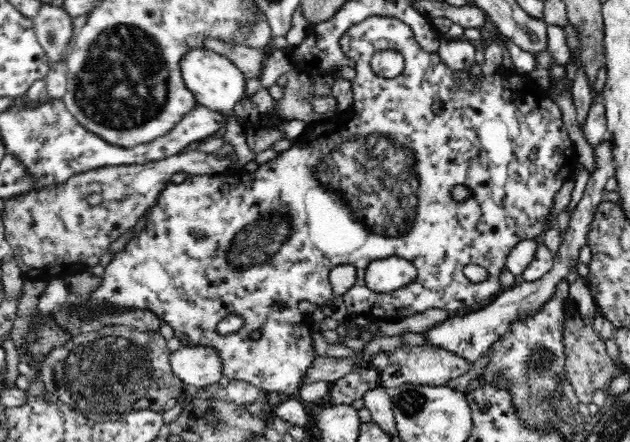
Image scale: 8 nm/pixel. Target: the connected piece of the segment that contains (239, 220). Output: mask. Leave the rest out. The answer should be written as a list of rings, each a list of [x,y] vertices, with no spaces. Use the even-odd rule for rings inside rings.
[[[370,16],[363,22],[357,23],[349,27],[344,35],[340,37],[340,47],[342,51],[354,61],[354,69],[356,70],[356,76],[352,79],[351,85],[353,90],[353,102],[350,108],[344,111],[338,111],[337,114],[332,114],[324,118],[319,118],[317,121],[309,123],[306,132],[296,139],[292,143],[288,150],[282,151],[274,159],[260,164],[259,167],[253,171],[236,170],[234,172],[221,172],[218,175],[194,175],[189,176],[180,185],[176,183],[169,183],[166,188],[160,193],[157,198],[155,205],[147,213],[148,221],[146,221],[146,227],[139,231],[138,237],[133,237],[128,241],[128,245],[124,251],[120,251],[113,256],[112,261],[105,266],[104,274],[101,277],[100,285],[89,295],[85,295],[81,305],[84,306],[86,312],[90,314],[100,314],[103,310],[148,310],[152,314],[168,323],[177,335],[187,335],[190,339],[190,343],[198,347],[211,347],[217,351],[222,362],[222,373],[226,375],[228,379],[245,381],[261,389],[264,395],[283,395],[287,396],[298,391],[301,381],[305,376],[305,371],[310,367],[312,361],[317,356],[312,345],[311,334],[308,328],[308,324],[304,322],[305,316],[301,314],[298,303],[300,301],[310,301],[316,303],[319,307],[324,305],[326,301],[330,301],[336,293],[331,286],[329,280],[329,273],[333,267],[337,265],[352,264],[356,267],[356,283],[352,289],[348,289],[344,296],[345,307],[348,309],[350,315],[367,315],[370,317],[385,317],[389,319],[402,320],[407,317],[411,317],[428,309],[440,309],[445,310],[450,316],[466,315],[467,313],[480,310],[484,305],[492,302],[503,290],[500,284],[500,273],[506,271],[506,258],[515,245],[518,245],[520,241],[524,240],[535,240],[536,237],[544,235],[544,224],[546,220],[552,215],[552,209],[554,207],[555,195],[562,189],[564,183],[568,180],[574,180],[576,171],[578,171],[579,160],[577,159],[576,150],[572,140],[570,139],[568,130],[563,122],[563,113],[561,112],[560,106],[544,106],[538,107],[538,95],[534,93],[512,93],[512,68],[506,68],[504,73],[498,75],[495,72],[492,75],[482,77],[477,75],[472,77],[468,74],[468,71],[462,69],[462,71],[454,71],[450,67],[446,67],[444,61],[440,59],[437,53],[428,53],[424,50],[421,45],[415,39],[415,35],[411,30],[411,27],[406,25],[403,21],[394,17],[380,17]],[[384,49],[390,49],[397,51],[404,58],[404,67],[402,73],[393,78],[384,78],[376,75],[372,66],[370,66],[370,59],[374,53],[378,51],[384,51]],[[434,103],[440,103],[442,105],[442,113],[434,114],[432,112],[432,105]],[[389,136],[393,141],[397,141],[402,149],[406,151],[406,157],[402,157],[402,165],[394,165],[394,161],[388,161],[386,157],[379,163],[383,167],[412,167],[412,175],[418,176],[418,205],[416,205],[416,219],[414,223],[409,227],[408,231],[402,232],[396,237],[387,237],[387,235],[378,235],[376,232],[370,230],[370,227],[366,226],[359,217],[355,217],[355,213],[351,211],[351,207],[343,204],[339,204],[338,200],[333,195],[328,195],[325,192],[325,185],[321,183],[315,175],[312,173],[312,169],[316,169],[316,164],[322,161],[324,155],[330,156],[330,153],[342,143],[342,141],[348,141],[348,139],[356,139],[356,137],[379,137]],[[456,185],[468,185],[471,197],[466,202],[458,203],[452,199],[452,189]],[[280,216],[280,223],[286,223],[289,227],[288,241],[284,241],[280,245],[280,251],[276,251],[274,257],[270,257],[269,260],[263,262],[251,263],[248,268],[238,268],[234,264],[228,262],[229,256],[231,255],[232,245],[237,237],[238,233],[242,229],[246,229],[248,226],[252,226],[261,220],[268,220]],[[395,256],[402,259],[408,259],[412,261],[414,267],[417,269],[417,276],[414,281],[411,281],[407,286],[401,287],[396,291],[391,292],[376,292],[366,286],[364,282],[364,273],[366,273],[366,267],[376,261],[376,259],[386,259],[388,257]],[[469,263],[475,263],[481,265],[487,271],[487,278],[478,283],[470,281],[466,278],[466,275],[462,272],[462,269]],[[277,302],[284,302],[284,308],[274,308],[271,306],[278,306]],[[230,314],[236,314],[244,318],[244,326],[235,333],[229,333],[221,335],[217,330],[217,324],[222,321],[225,317]],[[261,330],[261,335],[256,339],[252,337],[256,331]]]

